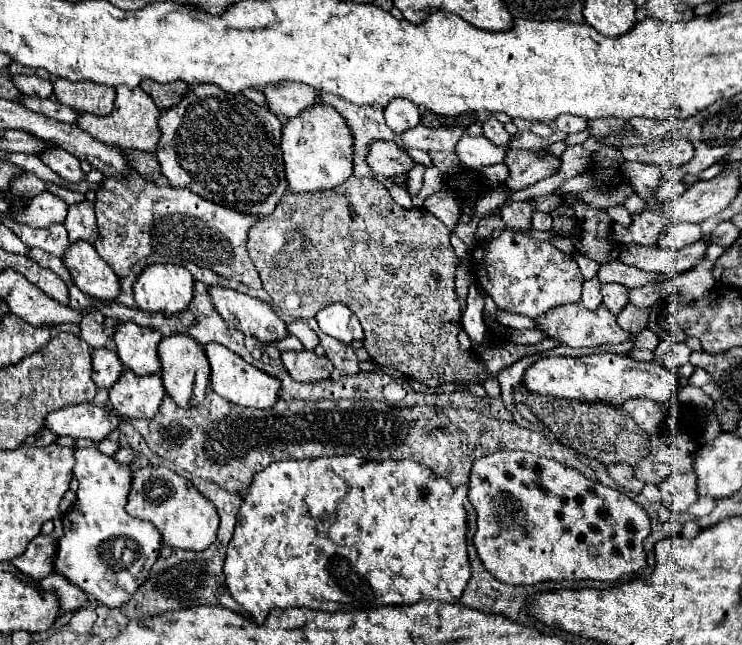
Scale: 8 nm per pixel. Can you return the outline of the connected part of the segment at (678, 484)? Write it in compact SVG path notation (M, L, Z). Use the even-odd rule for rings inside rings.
M677 472L671 474L667 480L659 484L661 492L661 504L675 510L675 512L685 512L699 496L695 492L695 472Z

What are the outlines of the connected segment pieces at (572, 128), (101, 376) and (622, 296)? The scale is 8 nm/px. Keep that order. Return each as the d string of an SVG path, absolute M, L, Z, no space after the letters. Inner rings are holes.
M561 114L561 116L557 116L555 124L565 134L575 134L575 132L581 132L581 130L587 128L587 120L581 118L581 116L573 116L573 114Z
M95 348L91 352L91 360L93 360L91 378L97 384L97 388L109 388L109 384L117 382L117 374L123 372L121 360L109 348Z
M603 284L601 288L601 294L603 294L603 304L613 312L613 314L619 314L623 310L623 306L629 302L629 296L627 296L627 288L621 286L621 284Z

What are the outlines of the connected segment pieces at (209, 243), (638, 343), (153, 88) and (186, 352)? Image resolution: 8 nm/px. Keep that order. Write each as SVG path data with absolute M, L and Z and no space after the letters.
M129 176L125 180L105 180L103 184L105 188L97 192L95 202L99 238L93 246L117 276L125 276L137 260L145 256L151 258L153 252L171 254L177 249L173 254L175 264L185 266L195 276L195 280L201 280L207 286L219 284L227 288L233 288L233 280L237 280L239 286L235 286L235 290L271 304L271 296L261 288L261 278L253 266L229 268L231 280L215 272L215 266L235 266L229 262L241 262L241 266L243 262L251 262L247 252L247 230L259 220L257 216L237 212L229 206L225 208L211 200L203 200L189 188L173 188L165 182L149 182L145 184L145 192L141 192L141 176Z
M641 330L639 336L635 336L635 348L637 350L655 350L659 344L659 338L651 330Z
M143 80L141 88L153 98L153 102L159 106L159 110L165 110L165 108L171 108L173 104L179 104L179 100L185 96L187 84L185 82L159 84L155 80Z
M175 334L171 338L163 338L157 346L157 356L161 362L161 376L165 392L181 406L191 408L205 398L209 386L209 362L203 352L203 346L197 344L189 334Z

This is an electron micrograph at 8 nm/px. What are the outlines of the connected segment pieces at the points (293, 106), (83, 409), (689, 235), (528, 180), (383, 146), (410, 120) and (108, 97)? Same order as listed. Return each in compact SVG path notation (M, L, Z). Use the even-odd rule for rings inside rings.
M297 82L267 84L261 92L265 96L267 108L285 118L297 116L305 106L311 106L317 102L315 90L307 84L297 84Z
M81 402L51 412L45 418L45 426L57 436L91 438L95 442L105 440L119 426L119 416L103 406Z
M677 222L677 224L667 224L663 228L657 244L665 246L665 248L679 250L679 248L685 248L685 246L697 242L697 240L701 240L701 226L699 224Z
M509 148L505 156L505 164L509 168L509 176L501 186L514 193L551 176L559 168L561 160L555 156L551 156L551 160L545 160L543 156L533 156L533 152L529 150Z
M377 142L369 150L369 166L377 176L401 176L407 174L417 162L407 154L407 150L399 148L393 142Z
M393 100L385 108L385 120L395 134L401 134L419 124L419 108L409 100Z
M53 80L53 92L57 100L69 108L83 110L95 116L109 116L113 110L115 88L101 86L93 82L71 82L71 80Z

